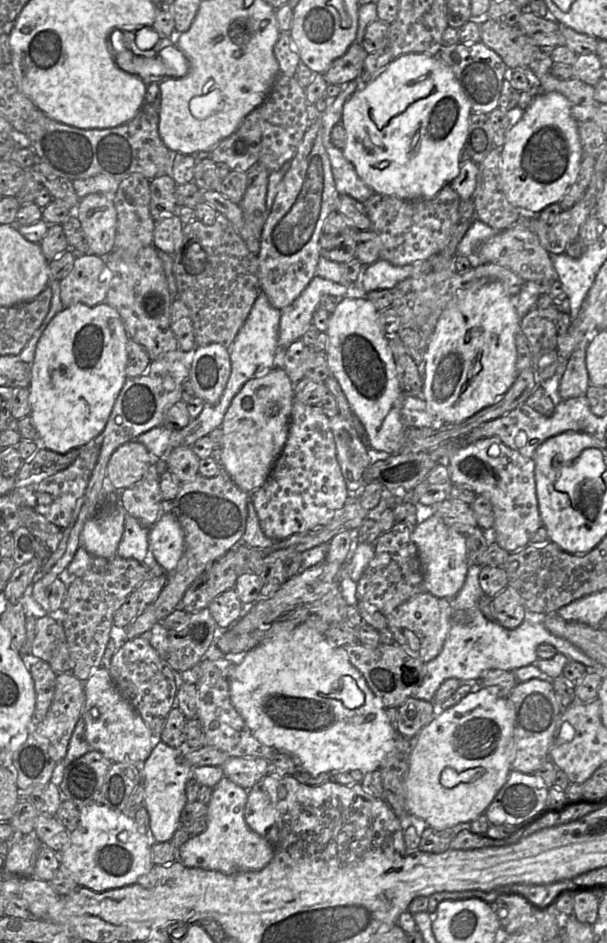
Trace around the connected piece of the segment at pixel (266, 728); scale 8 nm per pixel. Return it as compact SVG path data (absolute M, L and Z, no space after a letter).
M307 624L296 626L288 632L280 632L271 639L264 640L249 650L242 662L237 665L231 675L230 698L236 711L244 719L252 735L262 744L272 747L279 753L290 756L296 765L311 776L322 773L335 774L359 770L363 774L379 770L387 755L392 751L397 735L400 735L389 722L386 707L382 701L368 687L362 674L351 664L347 652L343 647L331 646L325 636Z

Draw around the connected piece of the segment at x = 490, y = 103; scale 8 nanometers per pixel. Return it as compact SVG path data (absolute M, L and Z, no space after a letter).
M481 41L475 44L459 42L450 47L441 45L435 56L452 69L471 103L473 113L489 114L498 107L504 73L508 67L496 52Z

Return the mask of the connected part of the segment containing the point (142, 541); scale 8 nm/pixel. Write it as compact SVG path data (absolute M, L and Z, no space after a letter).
M125 515L124 532L118 545L118 556L142 563L148 553L148 528L131 515Z

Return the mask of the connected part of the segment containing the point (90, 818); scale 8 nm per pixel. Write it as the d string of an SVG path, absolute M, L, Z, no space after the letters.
M91 803L80 809L78 825L72 832L69 832L68 846L58 854L58 858L60 866L70 871L78 886L95 892L104 892L137 884L141 876L149 873L154 866L151 861L153 843L155 843L153 837L148 838L139 831L134 818L127 817L104 805Z

